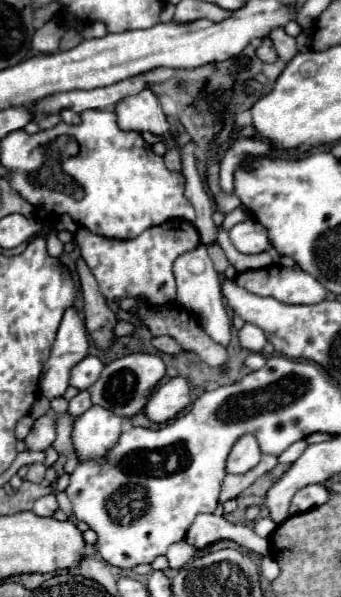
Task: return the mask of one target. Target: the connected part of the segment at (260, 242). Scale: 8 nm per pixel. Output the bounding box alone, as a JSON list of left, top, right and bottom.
[230,220,272,254]

